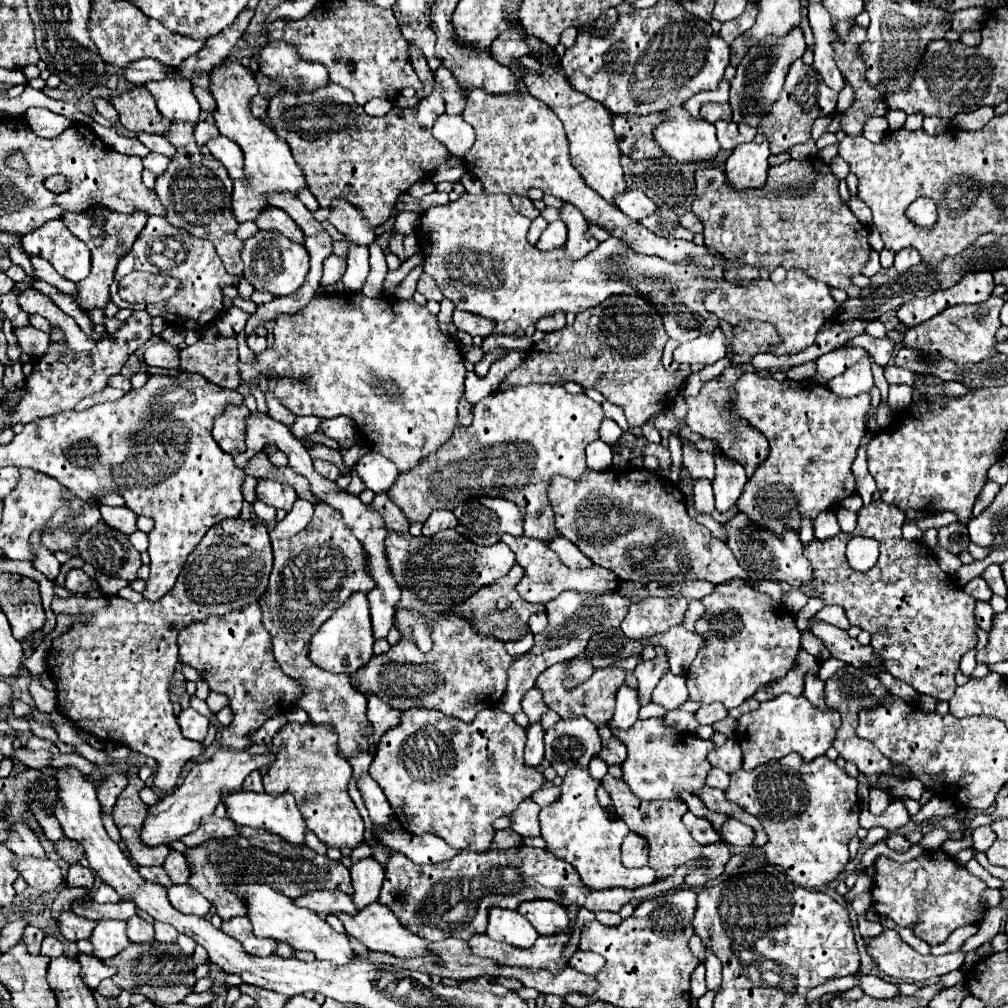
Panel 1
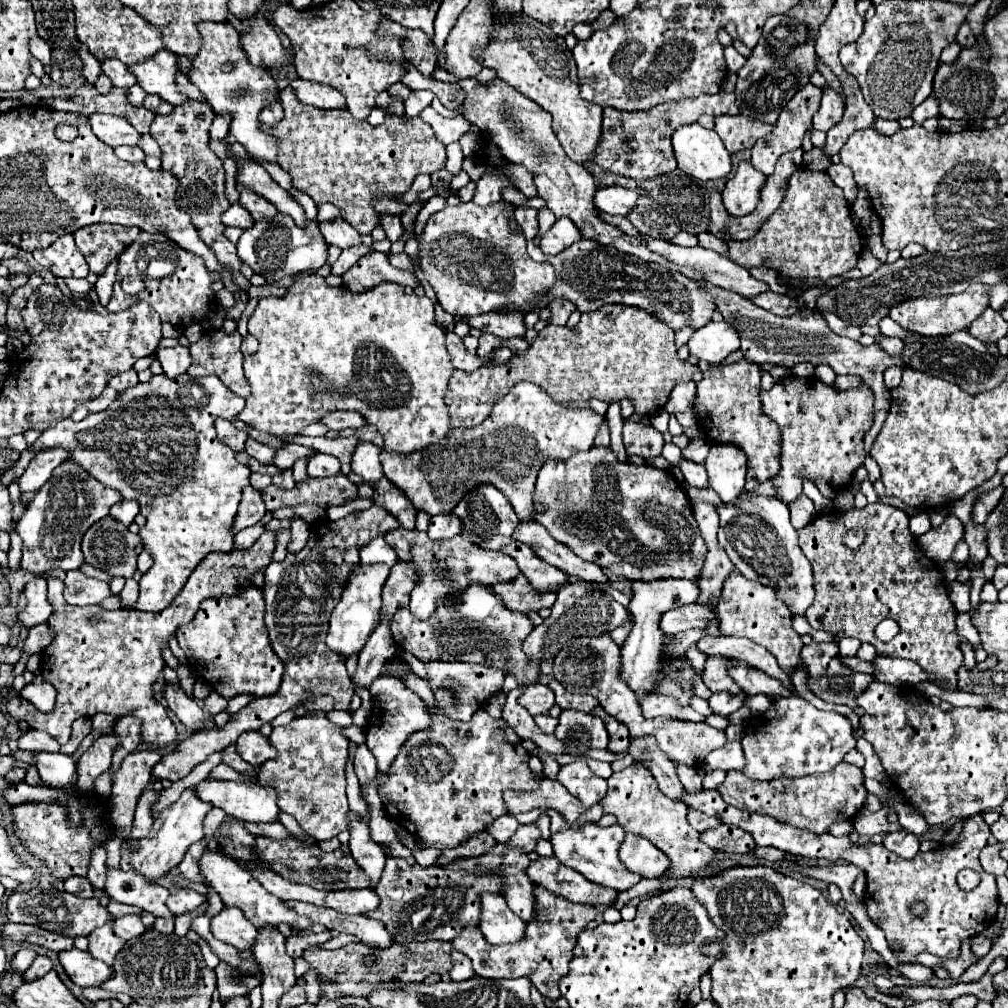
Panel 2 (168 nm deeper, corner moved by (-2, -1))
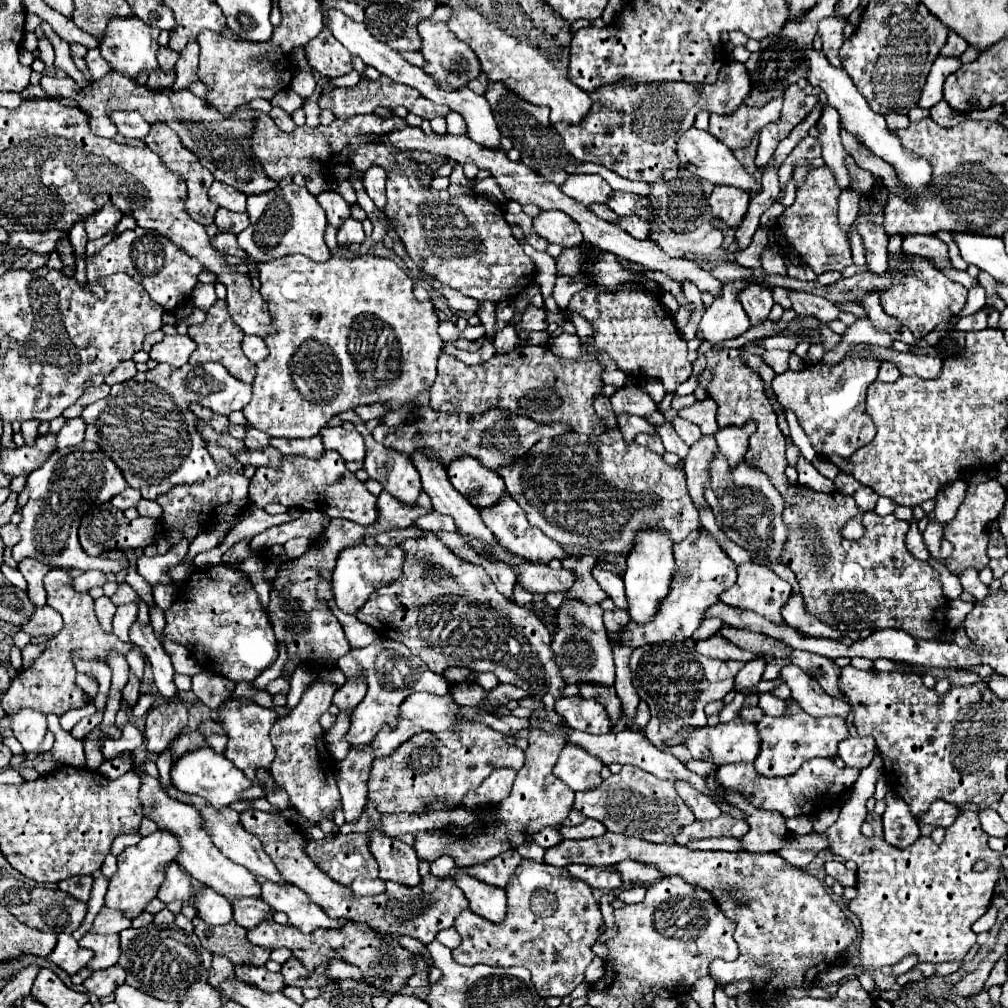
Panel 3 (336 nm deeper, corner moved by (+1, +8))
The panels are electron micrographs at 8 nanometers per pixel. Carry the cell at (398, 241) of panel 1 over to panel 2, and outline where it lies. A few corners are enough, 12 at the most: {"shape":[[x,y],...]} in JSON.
{"shape":[[381,213],[381,227],[389,241],[403,235],[399,215]]}

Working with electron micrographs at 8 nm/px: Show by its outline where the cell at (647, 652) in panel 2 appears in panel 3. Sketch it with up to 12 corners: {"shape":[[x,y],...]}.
{"shape":[[644,530],[626,556],[630,618],[644,626],[668,596],[666,534]]}

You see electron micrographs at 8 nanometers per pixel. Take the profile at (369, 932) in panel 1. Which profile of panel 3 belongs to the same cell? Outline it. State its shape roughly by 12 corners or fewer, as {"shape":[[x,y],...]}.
{"shape":[[266,878],[262,900],[284,912],[304,932],[336,928],[348,918],[330,918],[296,886]]}

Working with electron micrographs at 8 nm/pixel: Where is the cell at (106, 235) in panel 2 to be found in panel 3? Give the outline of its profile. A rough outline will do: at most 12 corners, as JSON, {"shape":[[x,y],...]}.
{"shape":[[104,206],[84,220],[88,240],[114,230],[122,214]]}

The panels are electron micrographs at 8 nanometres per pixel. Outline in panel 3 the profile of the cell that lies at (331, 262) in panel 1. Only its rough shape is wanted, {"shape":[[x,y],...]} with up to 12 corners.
{"shape":[[348,218],[338,228],[338,246],[364,242],[362,222]]}

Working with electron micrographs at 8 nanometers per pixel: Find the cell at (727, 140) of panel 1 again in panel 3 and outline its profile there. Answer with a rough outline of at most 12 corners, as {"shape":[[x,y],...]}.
{"shape":[[782,98],[710,114],[708,132],[730,150],[746,148],[780,118]]}

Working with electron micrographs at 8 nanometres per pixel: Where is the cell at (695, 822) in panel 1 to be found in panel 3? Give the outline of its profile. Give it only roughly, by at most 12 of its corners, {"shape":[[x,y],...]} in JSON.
{"shape":[[686,782],[676,792],[696,820],[714,820],[722,814],[708,796]]}

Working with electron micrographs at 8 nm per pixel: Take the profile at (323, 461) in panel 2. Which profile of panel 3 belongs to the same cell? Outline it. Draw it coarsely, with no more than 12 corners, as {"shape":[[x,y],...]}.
{"shape":[[320,436],[288,442],[272,438],[282,456],[318,460],[326,450]]}

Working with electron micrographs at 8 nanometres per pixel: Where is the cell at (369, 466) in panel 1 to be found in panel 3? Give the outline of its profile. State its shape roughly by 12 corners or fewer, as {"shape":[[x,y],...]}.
{"shape":[[324,428],[324,448],[346,462],[364,462],[366,444],[358,430]]}

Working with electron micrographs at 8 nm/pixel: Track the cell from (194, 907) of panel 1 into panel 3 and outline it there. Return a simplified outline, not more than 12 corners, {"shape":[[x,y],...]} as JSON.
{"shape":[[176,862],[166,870],[158,890],[164,904],[190,900],[192,884]]}

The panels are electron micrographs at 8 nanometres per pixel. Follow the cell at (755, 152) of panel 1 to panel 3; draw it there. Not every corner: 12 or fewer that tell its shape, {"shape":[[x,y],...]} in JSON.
{"shape":[[716,186],[710,196],[714,216],[738,226],[750,194]]}

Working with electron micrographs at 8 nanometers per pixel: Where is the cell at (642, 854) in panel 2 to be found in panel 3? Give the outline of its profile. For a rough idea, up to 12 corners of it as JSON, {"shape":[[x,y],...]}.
{"shape":[[606,832],[552,866],[636,860],[712,894],[734,962],[770,1000],[812,986],[856,942],[818,878],[778,854],[688,850]]}

